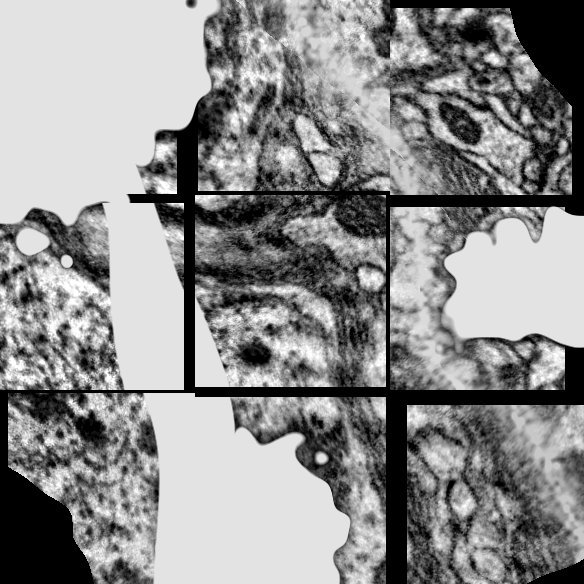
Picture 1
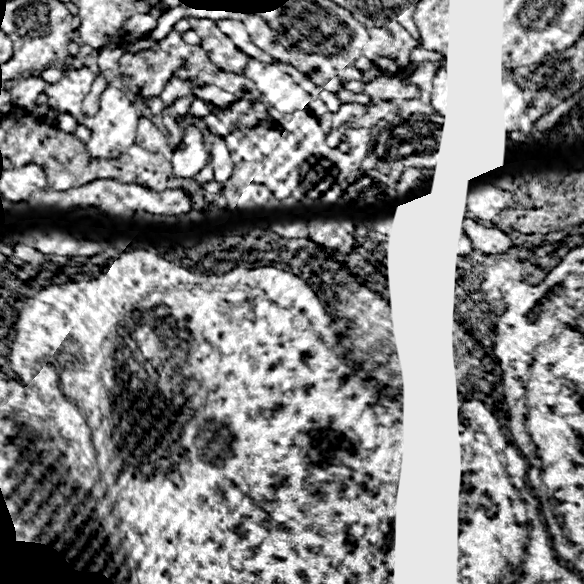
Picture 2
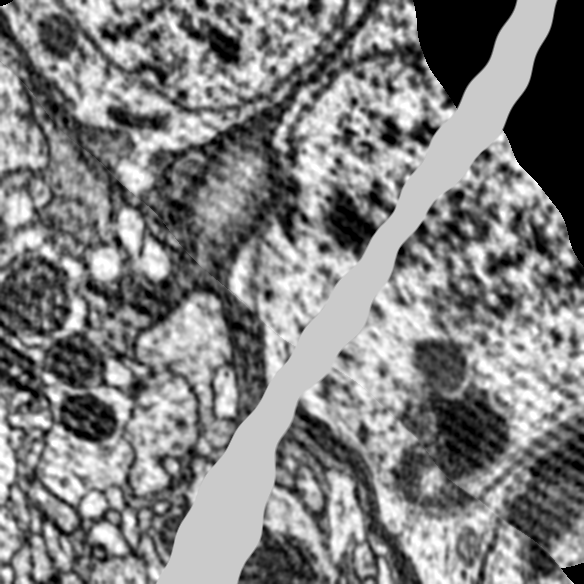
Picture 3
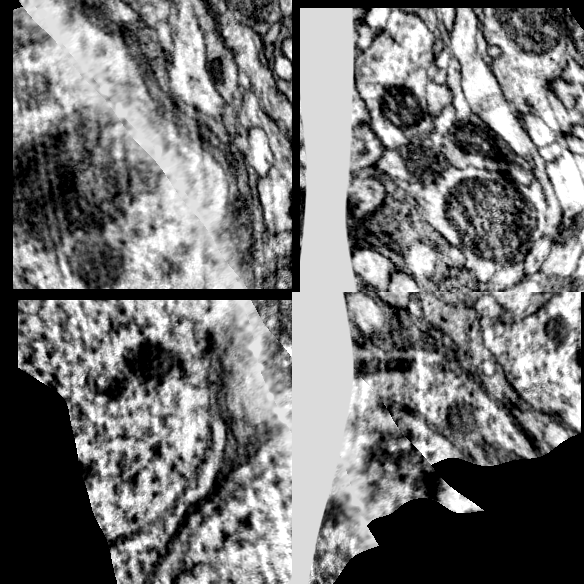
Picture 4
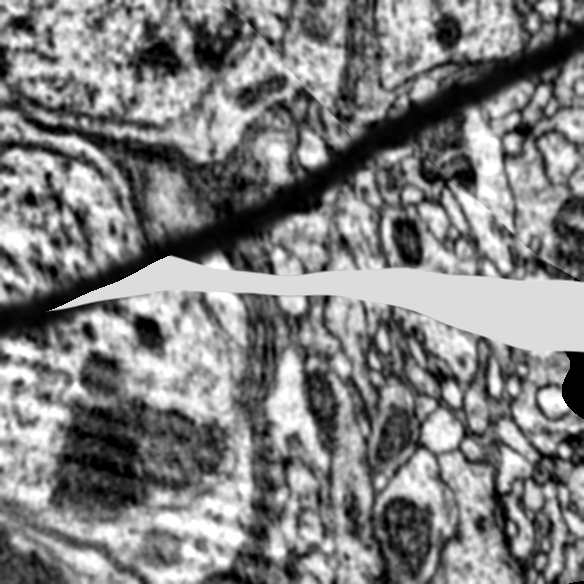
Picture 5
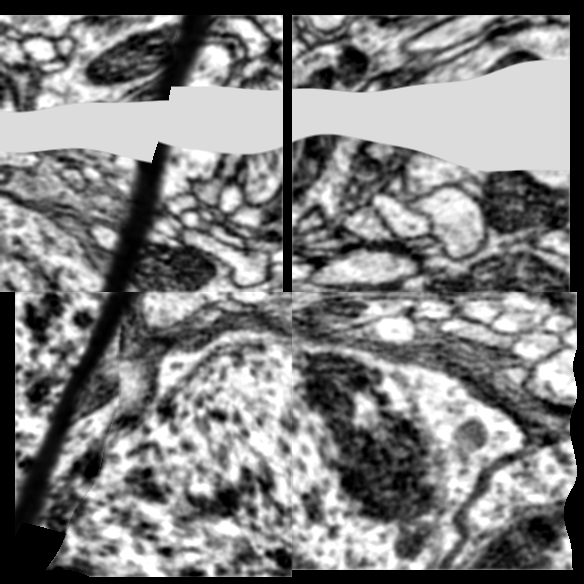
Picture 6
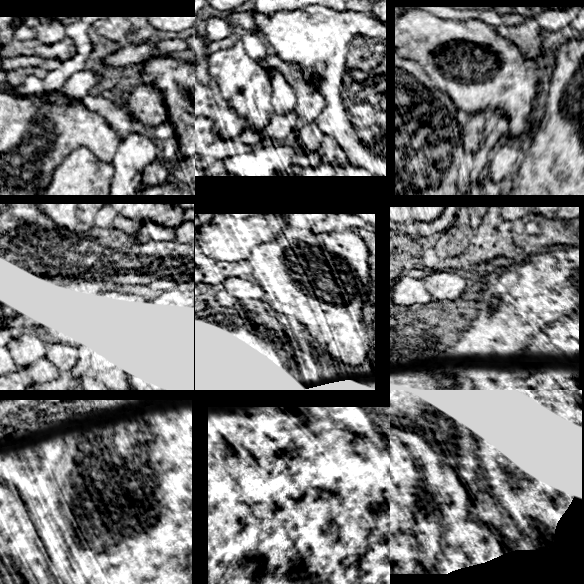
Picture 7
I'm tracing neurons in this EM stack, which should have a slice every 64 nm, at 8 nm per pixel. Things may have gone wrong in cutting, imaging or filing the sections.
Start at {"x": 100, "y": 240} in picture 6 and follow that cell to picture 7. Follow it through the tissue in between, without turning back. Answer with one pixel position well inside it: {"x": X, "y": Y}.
{"x": 441, "y": 286}

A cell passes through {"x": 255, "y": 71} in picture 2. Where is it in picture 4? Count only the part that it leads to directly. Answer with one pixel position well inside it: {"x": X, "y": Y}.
{"x": 482, "y": 92}

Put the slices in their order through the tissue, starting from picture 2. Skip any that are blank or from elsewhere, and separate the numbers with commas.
2, 3, 4, 5, 1, 7, 6

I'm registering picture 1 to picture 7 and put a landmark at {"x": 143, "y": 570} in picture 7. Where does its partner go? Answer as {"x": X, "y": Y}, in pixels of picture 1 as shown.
{"x": 138, "y": 515}

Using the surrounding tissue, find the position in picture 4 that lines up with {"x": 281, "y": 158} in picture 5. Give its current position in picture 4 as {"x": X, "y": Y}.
{"x": 368, "y": 311}

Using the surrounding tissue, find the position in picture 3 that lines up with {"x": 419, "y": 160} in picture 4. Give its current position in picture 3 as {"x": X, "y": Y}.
{"x": 80, "y": 365}

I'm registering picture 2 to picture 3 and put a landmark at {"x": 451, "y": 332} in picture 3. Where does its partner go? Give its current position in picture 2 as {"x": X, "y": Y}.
{"x": 236, "y": 470}

